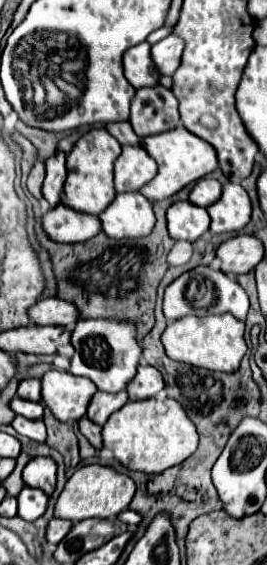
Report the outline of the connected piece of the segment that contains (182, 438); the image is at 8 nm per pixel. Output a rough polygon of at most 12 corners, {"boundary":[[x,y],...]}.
{"boundary":[[128,402],[102,446],[128,470],[184,462],[198,432],[178,402]]}

